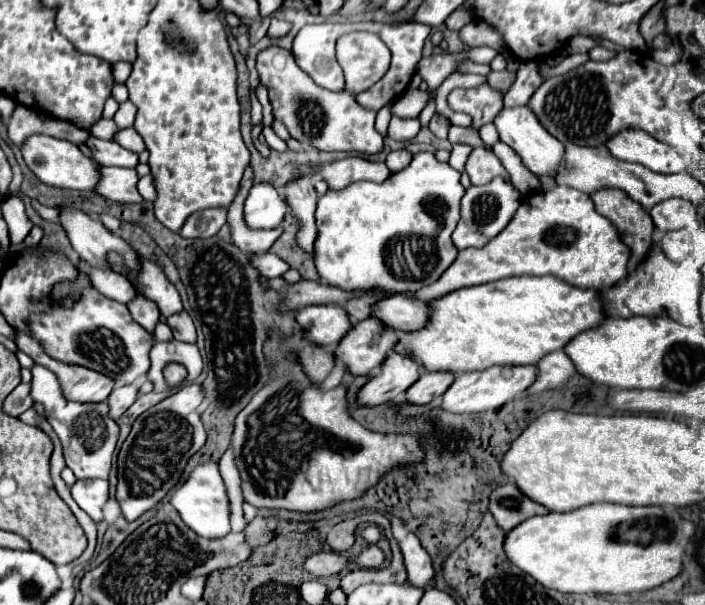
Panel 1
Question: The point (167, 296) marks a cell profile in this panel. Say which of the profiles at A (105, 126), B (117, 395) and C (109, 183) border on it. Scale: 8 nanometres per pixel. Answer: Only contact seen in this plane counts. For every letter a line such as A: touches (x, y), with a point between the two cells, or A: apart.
A: apart
B: apart
C: apart

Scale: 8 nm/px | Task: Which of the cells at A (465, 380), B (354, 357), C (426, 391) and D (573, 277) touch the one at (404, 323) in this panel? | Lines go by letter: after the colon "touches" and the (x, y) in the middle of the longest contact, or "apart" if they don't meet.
A: apart
B: touches (384, 324)
C: apart
D: touches (415, 297)

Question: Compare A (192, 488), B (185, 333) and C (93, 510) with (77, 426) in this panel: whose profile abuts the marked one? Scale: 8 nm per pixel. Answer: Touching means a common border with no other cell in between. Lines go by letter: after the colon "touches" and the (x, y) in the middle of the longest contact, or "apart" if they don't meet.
A: apart
B: apart
C: touches (92, 478)

